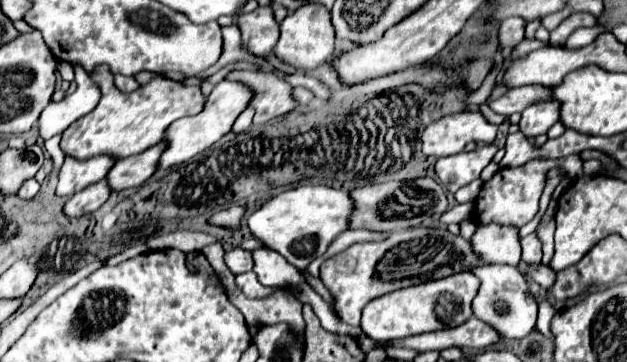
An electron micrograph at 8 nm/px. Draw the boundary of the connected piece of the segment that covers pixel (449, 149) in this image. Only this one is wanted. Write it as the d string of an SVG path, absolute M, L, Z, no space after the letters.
M481 112L449 114L427 126L423 132L423 152L441 158L463 152L469 142L491 144L497 136L495 128Z

